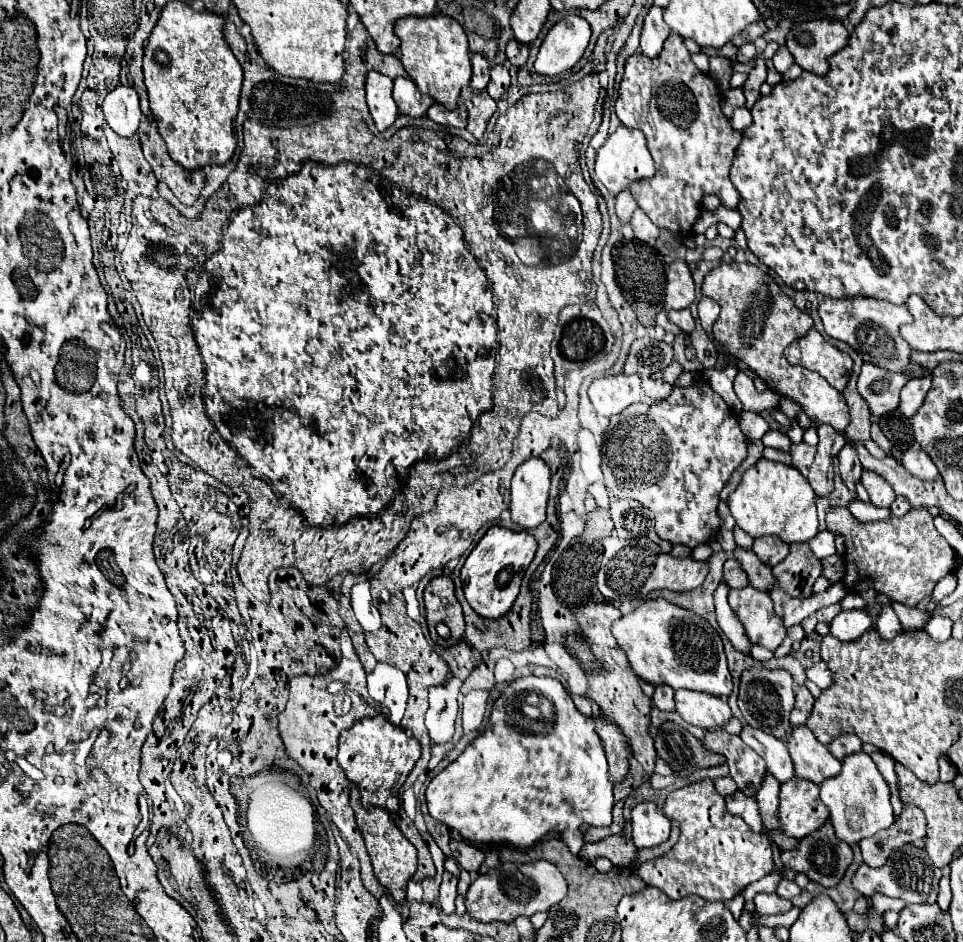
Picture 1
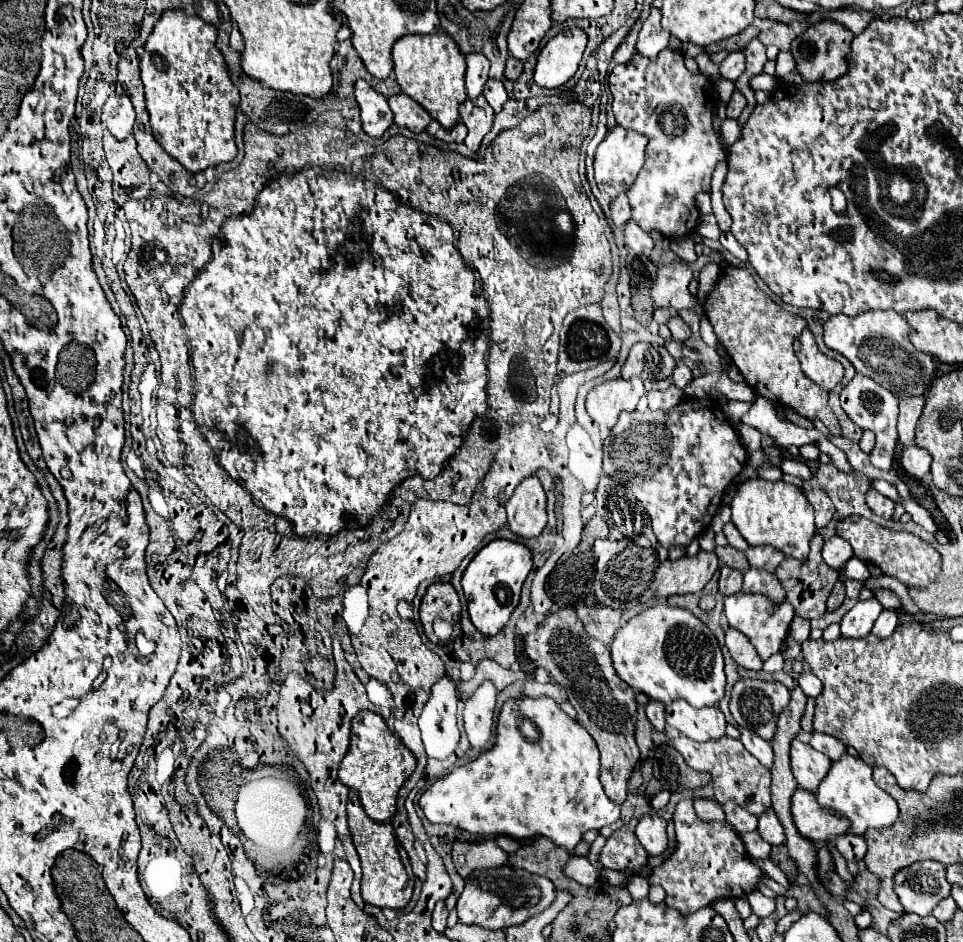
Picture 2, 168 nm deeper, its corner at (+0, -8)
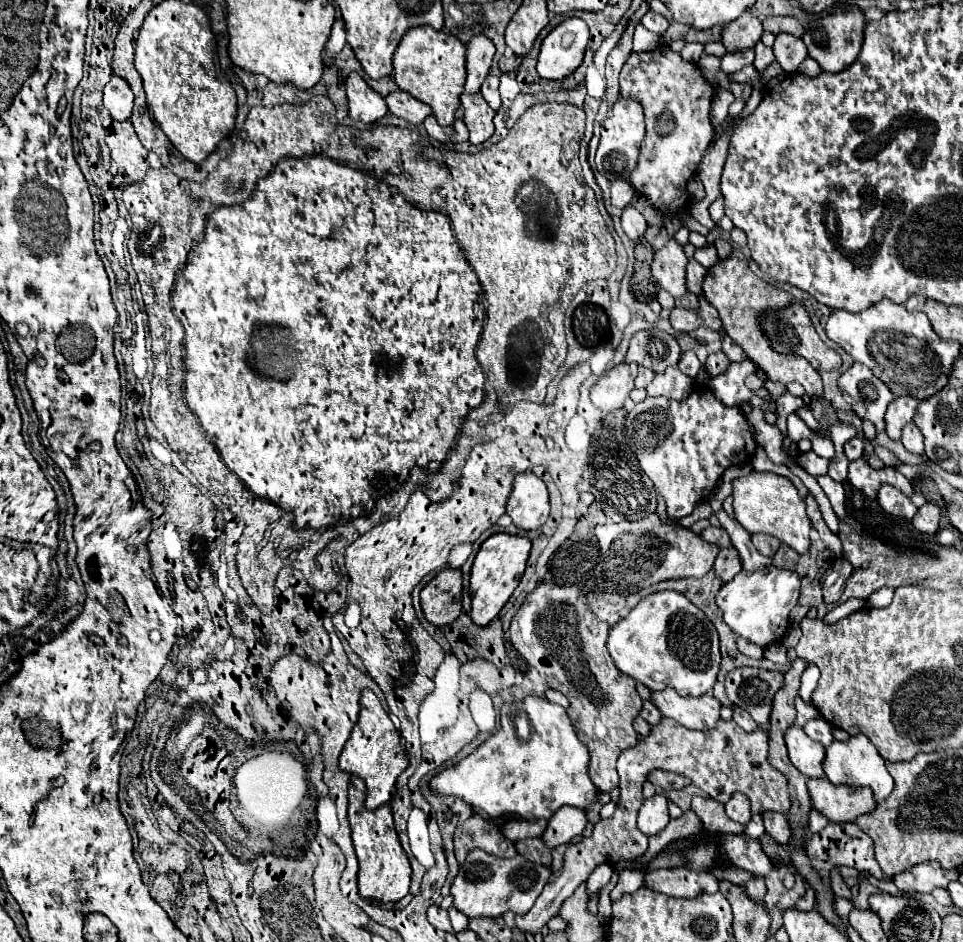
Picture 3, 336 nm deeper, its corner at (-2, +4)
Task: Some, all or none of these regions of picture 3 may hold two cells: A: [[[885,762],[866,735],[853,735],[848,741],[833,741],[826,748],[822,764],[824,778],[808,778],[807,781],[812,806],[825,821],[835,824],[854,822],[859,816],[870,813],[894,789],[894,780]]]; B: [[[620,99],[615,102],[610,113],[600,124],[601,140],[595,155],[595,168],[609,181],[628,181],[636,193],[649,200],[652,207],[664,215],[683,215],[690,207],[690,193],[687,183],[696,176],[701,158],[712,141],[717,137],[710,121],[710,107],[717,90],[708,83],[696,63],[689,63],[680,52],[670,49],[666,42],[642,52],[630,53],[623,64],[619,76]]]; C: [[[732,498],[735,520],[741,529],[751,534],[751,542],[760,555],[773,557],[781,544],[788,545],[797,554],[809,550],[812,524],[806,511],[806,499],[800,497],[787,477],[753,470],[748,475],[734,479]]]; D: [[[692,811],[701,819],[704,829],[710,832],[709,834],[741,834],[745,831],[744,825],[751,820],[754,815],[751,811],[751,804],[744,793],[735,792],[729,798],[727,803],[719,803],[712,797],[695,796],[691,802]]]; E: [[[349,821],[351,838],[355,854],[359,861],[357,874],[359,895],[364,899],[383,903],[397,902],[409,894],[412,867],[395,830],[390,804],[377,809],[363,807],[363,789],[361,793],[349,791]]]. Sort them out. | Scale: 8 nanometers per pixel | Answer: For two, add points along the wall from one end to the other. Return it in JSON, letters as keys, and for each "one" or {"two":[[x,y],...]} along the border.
{"A":{"two":[[824,778],[836,785],[867,787],[876,803]]},"B":{"two":[[620,98],[631,98],[642,108],[645,126],[636,165],[628,180]]},"C":{"two":[[751,534],[754,532],[771,534],[781,543]]},"D":{"two":[[724,804],[724,811],[743,826]]},"E":"one"}

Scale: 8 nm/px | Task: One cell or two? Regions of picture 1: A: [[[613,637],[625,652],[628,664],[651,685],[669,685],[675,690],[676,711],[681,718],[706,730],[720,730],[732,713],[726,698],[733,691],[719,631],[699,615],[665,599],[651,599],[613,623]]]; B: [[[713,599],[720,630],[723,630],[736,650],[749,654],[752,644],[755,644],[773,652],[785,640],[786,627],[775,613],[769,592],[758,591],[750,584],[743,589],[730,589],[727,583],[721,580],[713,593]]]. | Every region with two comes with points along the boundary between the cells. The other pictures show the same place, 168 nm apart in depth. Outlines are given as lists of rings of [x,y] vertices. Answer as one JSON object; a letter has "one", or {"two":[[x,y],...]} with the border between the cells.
{"A":{"two":[[675,690],[677,688],[689,688],[725,698]]},"B":{"two":[[730,589],[727,594],[728,604],[743,627],[751,644]]}}

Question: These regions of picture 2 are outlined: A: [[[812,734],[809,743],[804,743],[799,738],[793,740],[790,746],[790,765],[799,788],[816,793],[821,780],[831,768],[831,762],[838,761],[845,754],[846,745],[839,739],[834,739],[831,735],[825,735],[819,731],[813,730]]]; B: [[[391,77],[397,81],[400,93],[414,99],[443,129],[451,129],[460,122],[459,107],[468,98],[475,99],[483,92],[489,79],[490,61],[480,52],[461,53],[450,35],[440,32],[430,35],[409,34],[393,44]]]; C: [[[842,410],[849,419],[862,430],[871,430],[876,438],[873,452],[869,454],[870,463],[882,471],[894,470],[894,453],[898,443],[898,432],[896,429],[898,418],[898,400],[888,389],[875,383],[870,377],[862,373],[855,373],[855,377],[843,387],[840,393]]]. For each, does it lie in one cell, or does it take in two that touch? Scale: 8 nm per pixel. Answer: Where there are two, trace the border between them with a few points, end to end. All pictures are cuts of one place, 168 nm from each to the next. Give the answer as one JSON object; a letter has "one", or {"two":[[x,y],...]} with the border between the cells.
{"A":{"two":[[808,744],[822,752],[832,761]]},"B":{"two":[[466,54],[463,78],[467,98]]},"C":"one"}

